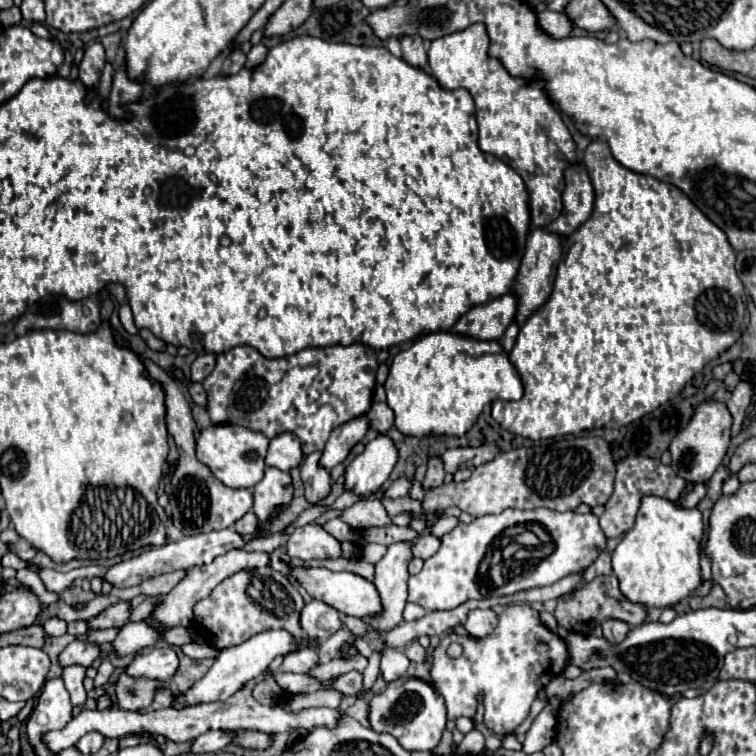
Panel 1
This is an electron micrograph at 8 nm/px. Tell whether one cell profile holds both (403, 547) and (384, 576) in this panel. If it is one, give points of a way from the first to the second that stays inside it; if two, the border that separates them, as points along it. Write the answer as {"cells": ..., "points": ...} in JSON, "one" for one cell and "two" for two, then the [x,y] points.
{"cells":"one","points":[[384,564]]}

